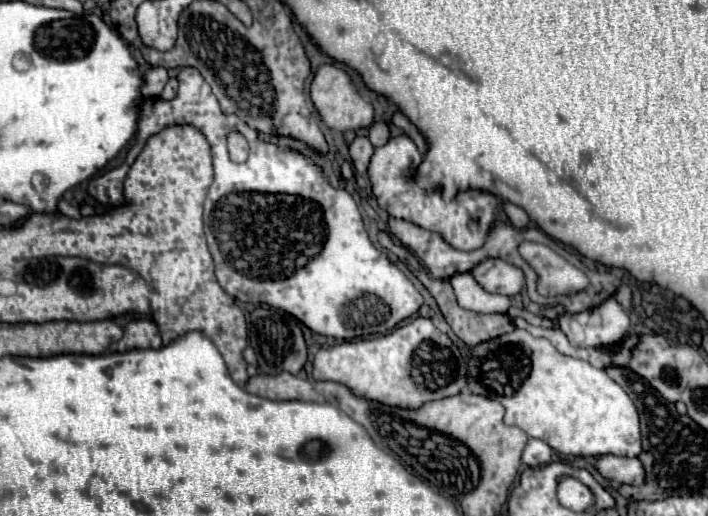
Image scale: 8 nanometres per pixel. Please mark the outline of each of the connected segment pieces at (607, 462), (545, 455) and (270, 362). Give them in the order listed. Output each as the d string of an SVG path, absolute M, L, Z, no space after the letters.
M602 455L596 461L596 471L618 485L642 485L644 483L644 469L638 459L624 459L616 455Z
M528 439L524 451L522 451L522 461L528 467L542 467L546 463L550 463L552 459L552 449L540 441L540 439Z
M256 307L250 313L248 323L248 339L250 347L256 351L258 357L258 369L266 375L278 375L282 371L288 371L292 375L298 375L306 363L306 343L300 325L296 319L292 319L286 311L272 309L272 307Z

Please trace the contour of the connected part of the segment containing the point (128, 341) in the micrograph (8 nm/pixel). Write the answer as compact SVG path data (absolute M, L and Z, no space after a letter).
M134 319L126 325L120 341L110 345L110 351L130 351L130 349L158 349L162 345L160 331L152 319Z

